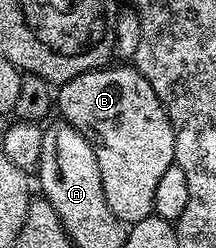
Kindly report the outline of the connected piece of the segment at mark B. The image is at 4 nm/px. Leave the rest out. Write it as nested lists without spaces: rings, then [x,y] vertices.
[[[101,66],[59,85],[59,115],[90,142],[102,174],[106,206],[126,226],[153,215],[154,189],[174,163],[174,130],[154,86],[134,66]]]

